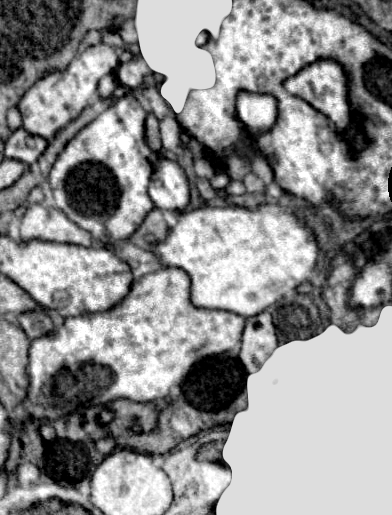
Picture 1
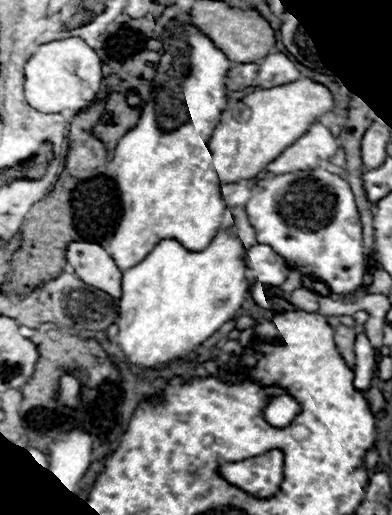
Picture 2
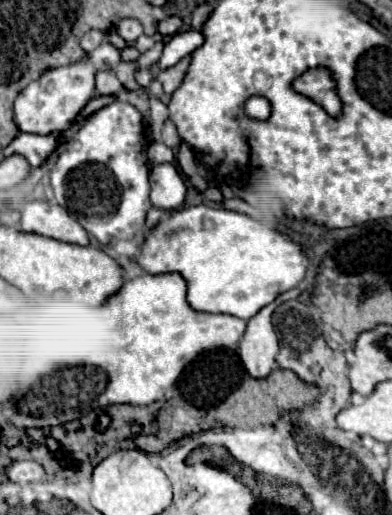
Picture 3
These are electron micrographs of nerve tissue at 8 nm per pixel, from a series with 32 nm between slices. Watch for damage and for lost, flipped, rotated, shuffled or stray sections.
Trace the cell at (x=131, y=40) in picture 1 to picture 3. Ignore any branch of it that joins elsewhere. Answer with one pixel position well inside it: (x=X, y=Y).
(x=130, y=30)

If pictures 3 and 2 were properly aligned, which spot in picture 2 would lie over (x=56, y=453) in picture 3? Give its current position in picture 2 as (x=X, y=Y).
(x=136, y=40)

